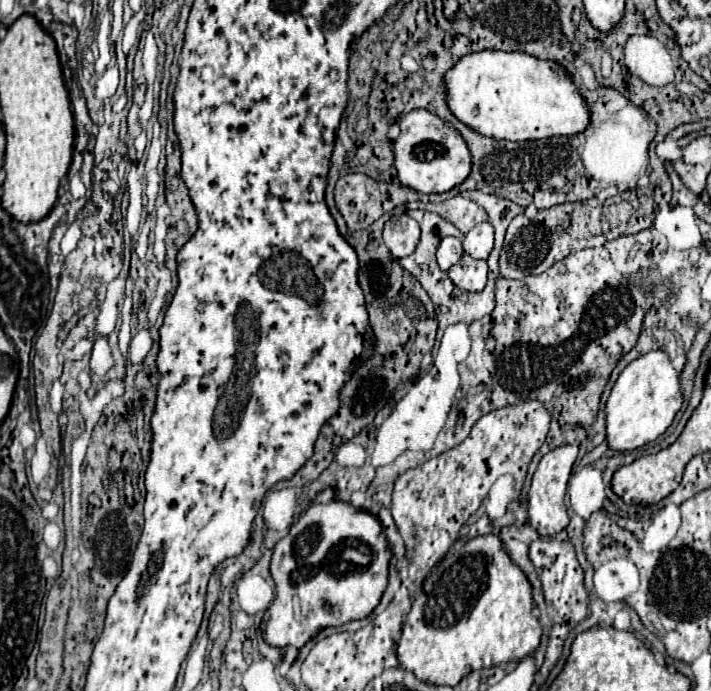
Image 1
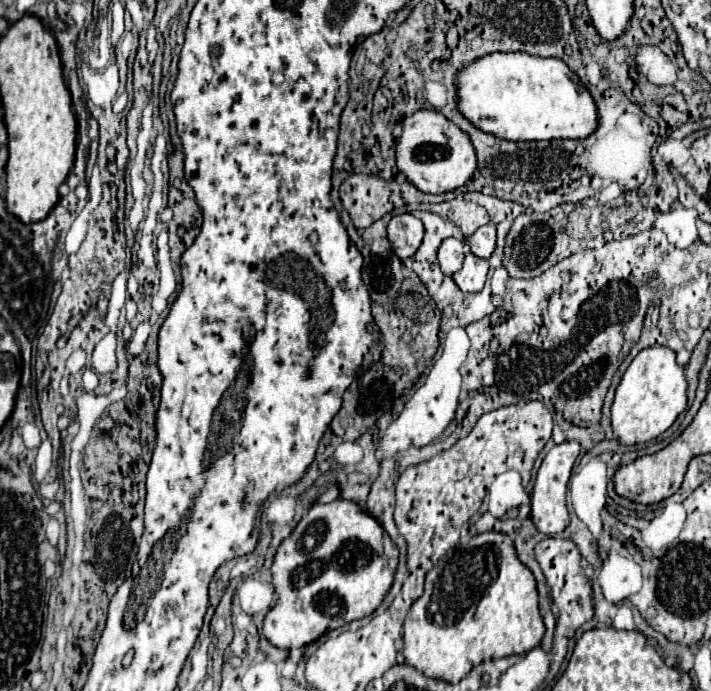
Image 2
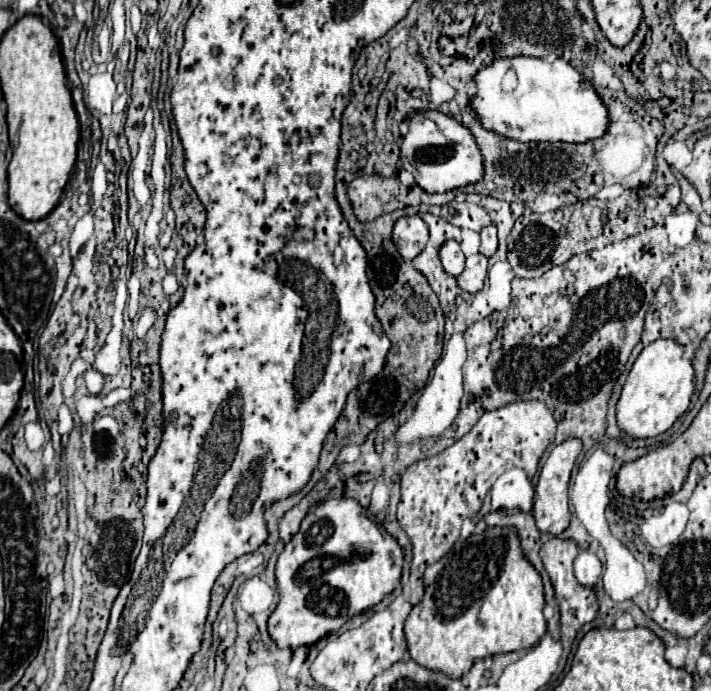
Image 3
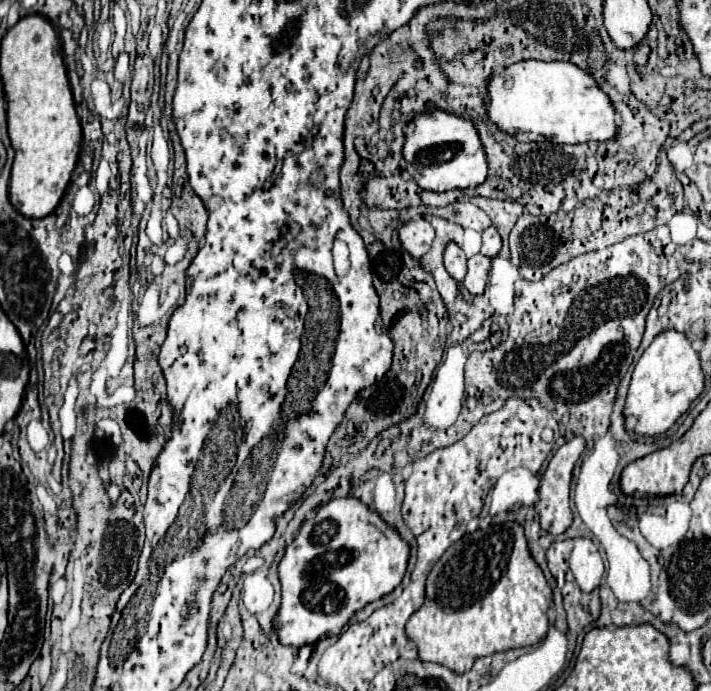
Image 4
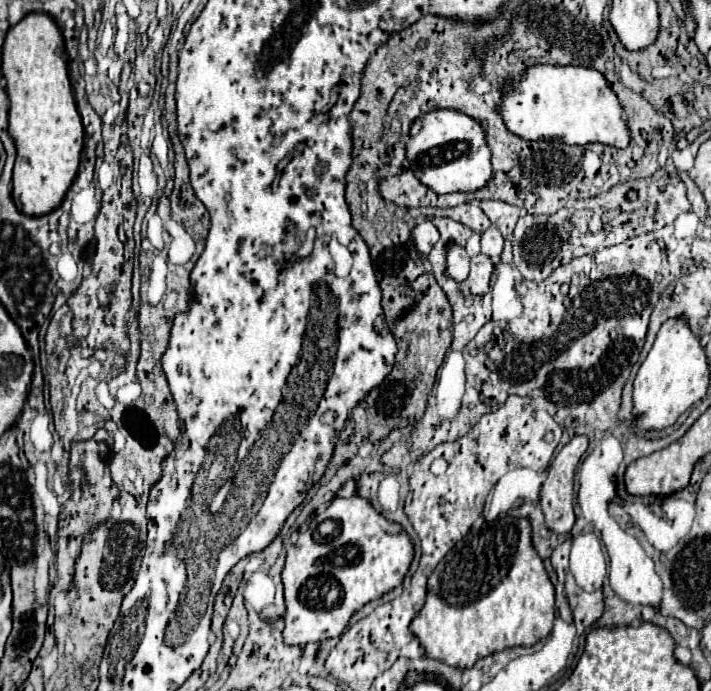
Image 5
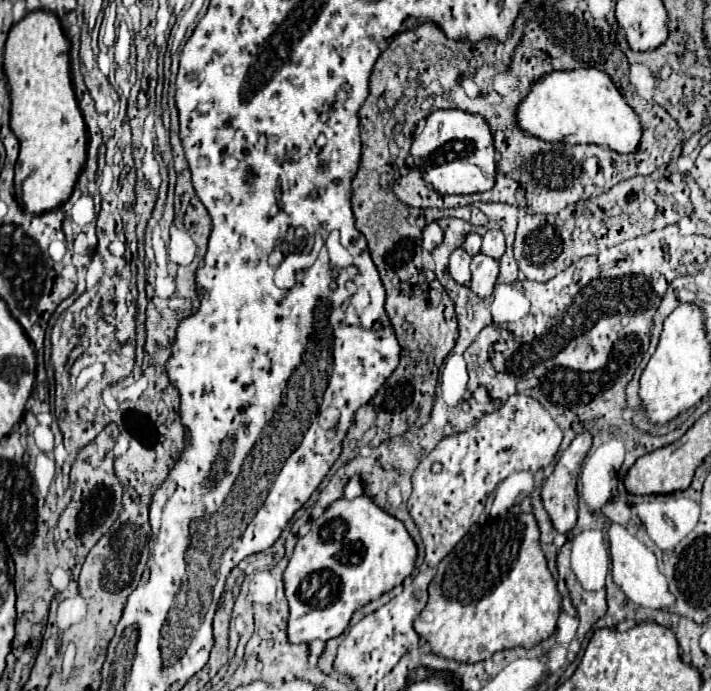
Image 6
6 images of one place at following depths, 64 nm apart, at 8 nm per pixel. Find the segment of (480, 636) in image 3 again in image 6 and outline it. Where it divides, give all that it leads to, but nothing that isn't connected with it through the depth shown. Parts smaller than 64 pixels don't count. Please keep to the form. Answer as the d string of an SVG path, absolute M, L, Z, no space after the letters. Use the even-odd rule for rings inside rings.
M508 512L500 518L490 518L484 526L474 524L456 548L438 564L438 572L428 586L428 604L414 620L414 630L426 640L432 654L456 660L478 662L506 648L532 648L554 634L560 616L560 594L556 582L540 552L540 530L532 514Z

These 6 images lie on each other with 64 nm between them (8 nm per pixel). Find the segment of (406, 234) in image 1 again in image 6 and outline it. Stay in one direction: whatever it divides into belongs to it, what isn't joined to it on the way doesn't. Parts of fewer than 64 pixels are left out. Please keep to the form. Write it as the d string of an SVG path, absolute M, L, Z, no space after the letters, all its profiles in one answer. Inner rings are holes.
M430 222L422 228L422 248L432 252L436 246L440 246L440 240L444 238L444 232L440 232L440 226L436 222Z

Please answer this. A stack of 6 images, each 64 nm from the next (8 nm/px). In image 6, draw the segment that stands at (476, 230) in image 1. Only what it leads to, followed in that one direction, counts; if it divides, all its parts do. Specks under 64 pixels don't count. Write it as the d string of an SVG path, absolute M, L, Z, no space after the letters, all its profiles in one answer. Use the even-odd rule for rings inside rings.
M490 226L488 232L482 236L482 254L494 258L494 260L500 260L500 256L504 254L506 246L504 246L504 234L500 232L498 226Z

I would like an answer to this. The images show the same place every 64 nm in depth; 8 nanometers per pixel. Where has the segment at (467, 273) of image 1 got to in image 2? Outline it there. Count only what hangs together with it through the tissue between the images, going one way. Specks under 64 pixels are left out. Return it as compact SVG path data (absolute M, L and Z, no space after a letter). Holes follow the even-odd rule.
M466 254L464 264L458 272L452 274L452 280L462 292L480 292L488 274L488 260Z

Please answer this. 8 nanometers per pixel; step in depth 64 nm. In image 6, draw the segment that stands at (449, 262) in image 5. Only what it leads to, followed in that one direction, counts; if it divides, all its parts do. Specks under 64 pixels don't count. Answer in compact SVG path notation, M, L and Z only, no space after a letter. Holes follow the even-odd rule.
M456 248L450 254L448 272L458 284L466 284L470 280L470 260L472 260L472 256L464 248Z

